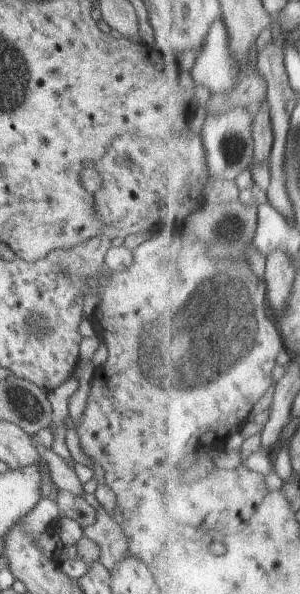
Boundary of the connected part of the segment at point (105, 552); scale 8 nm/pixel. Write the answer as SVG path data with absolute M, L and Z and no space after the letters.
M93 502L93 506L94 520L82 528L82 533L98 545L99 561L111 573L111 568L125 554L126 537L122 533L122 528L106 513L102 505Z

